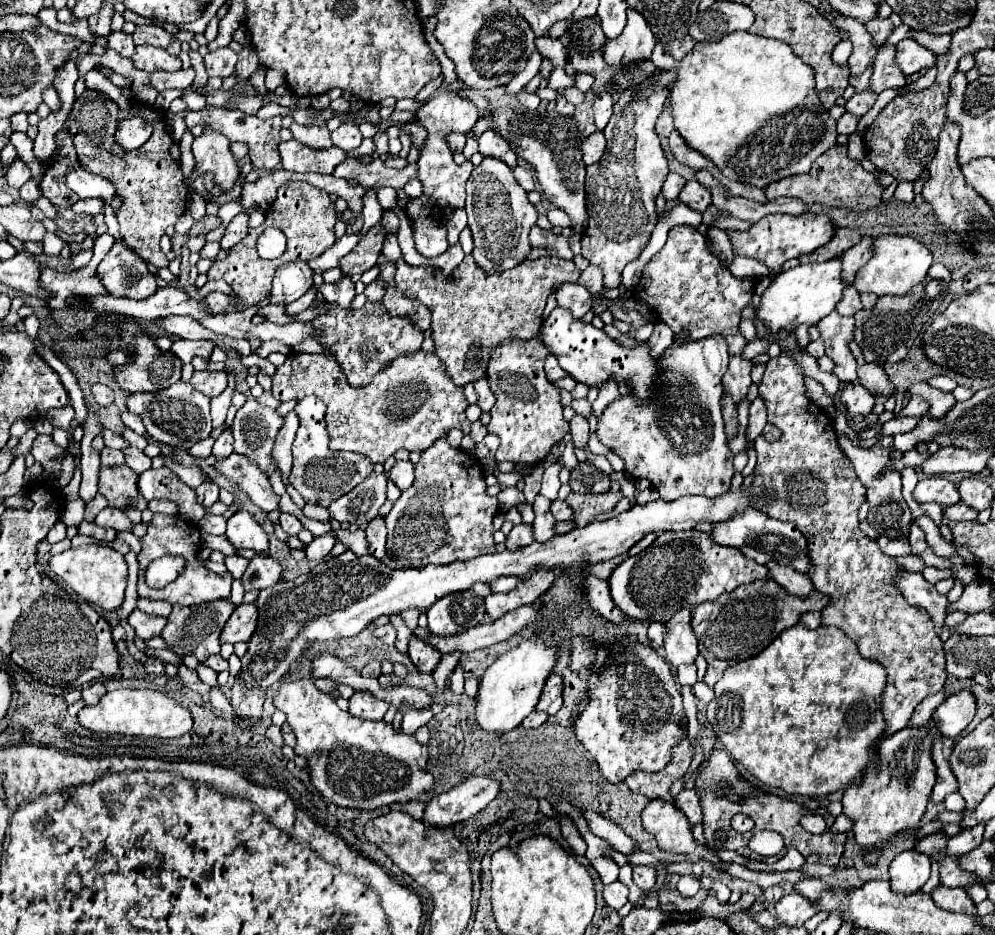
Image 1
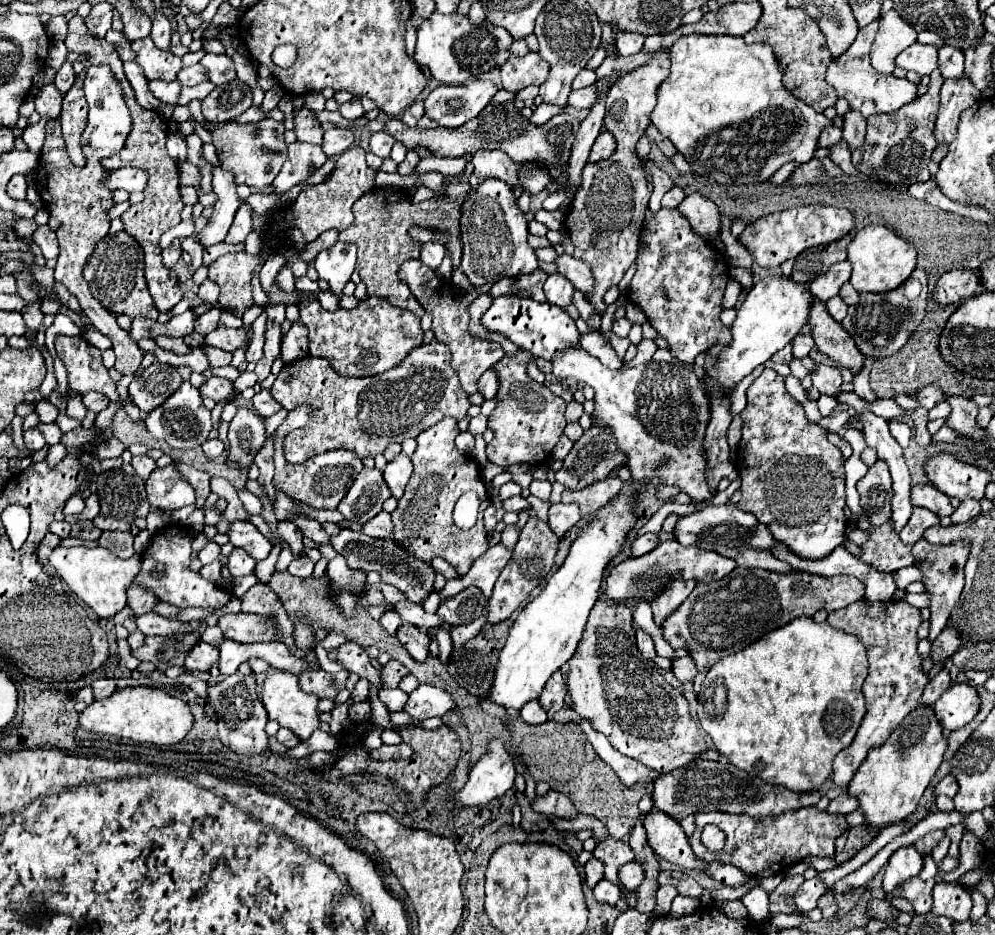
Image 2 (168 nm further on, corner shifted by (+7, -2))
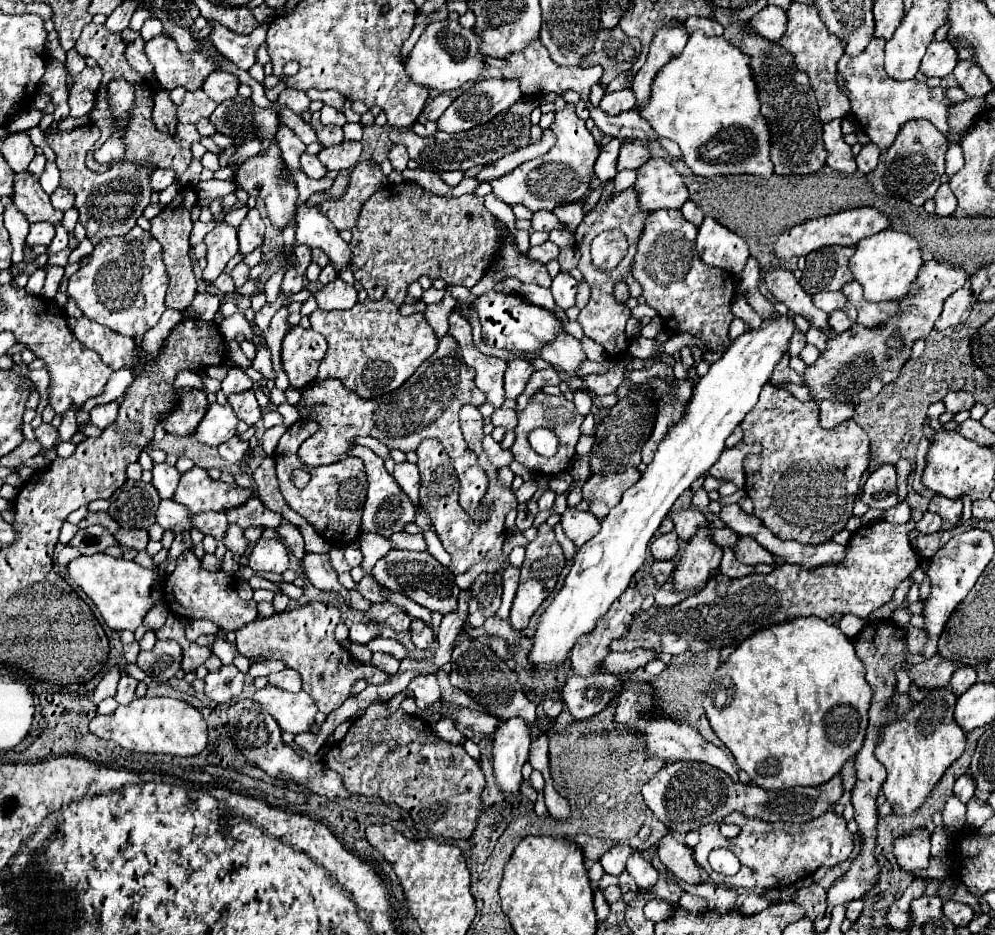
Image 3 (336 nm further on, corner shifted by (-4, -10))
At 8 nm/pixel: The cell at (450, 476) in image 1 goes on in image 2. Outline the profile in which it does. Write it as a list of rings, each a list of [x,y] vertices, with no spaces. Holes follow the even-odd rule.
[[[443,419],[441,423],[429,427],[417,437],[417,451],[411,457],[413,475],[405,487],[403,497],[399,499],[397,509],[391,513],[391,521],[393,521],[391,539],[415,559],[429,563],[431,559],[441,557],[449,565],[453,565],[457,573],[465,575],[471,569],[473,561],[477,561],[489,547],[487,533],[483,529],[483,511],[491,505],[491,501],[485,483],[481,481],[475,459],[469,455],[461,455],[455,449],[457,433],[459,433],[457,421]],[[467,491],[477,491],[481,499],[479,519],[475,527],[471,527],[469,531],[459,529],[453,523],[453,507],[457,499]]]

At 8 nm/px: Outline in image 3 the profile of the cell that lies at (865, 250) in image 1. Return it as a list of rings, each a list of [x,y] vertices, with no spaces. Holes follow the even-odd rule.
[[[820,291],[818,295],[812,297],[812,301],[814,301],[814,305],[816,305],[818,309],[822,309],[822,311],[826,311],[826,313],[832,313],[834,309],[840,309],[840,307],[846,303],[846,297],[844,297],[840,291],[836,291],[836,293]]]

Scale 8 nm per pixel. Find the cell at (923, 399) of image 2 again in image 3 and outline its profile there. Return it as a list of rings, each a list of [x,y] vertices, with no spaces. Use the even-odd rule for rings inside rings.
[[[954,391],[946,395],[944,403],[946,403],[946,411],[960,413],[960,411],[970,411],[976,405],[976,399],[966,391]]]

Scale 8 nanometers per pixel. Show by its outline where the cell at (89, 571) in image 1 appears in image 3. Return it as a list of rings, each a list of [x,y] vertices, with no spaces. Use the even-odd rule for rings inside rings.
[[[104,553],[98,555],[90,555],[90,557],[78,557],[68,565],[68,573],[72,577],[72,581],[76,585],[80,585],[80,589],[96,603],[102,619],[106,621],[106,625],[114,631],[136,631],[146,613],[152,609],[152,599],[150,599],[150,585],[156,577],[154,571],[140,567],[134,561],[126,561],[126,559],[116,559]]]

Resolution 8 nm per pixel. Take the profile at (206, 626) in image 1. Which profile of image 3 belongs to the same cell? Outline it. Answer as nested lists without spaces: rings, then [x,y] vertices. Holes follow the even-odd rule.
[[[156,641],[150,653],[140,651],[136,665],[150,677],[170,679],[180,669],[180,661],[182,661],[182,649],[176,641]]]

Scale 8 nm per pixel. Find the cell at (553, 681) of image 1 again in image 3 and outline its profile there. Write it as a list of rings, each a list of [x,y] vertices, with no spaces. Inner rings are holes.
[[[598,673],[590,677],[572,675],[570,679],[566,679],[562,699],[568,705],[568,711],[578,721],[586,721],[598,715],[620,691],[620,687],[622,681],[618,679],[618,675],[610,673]]]

